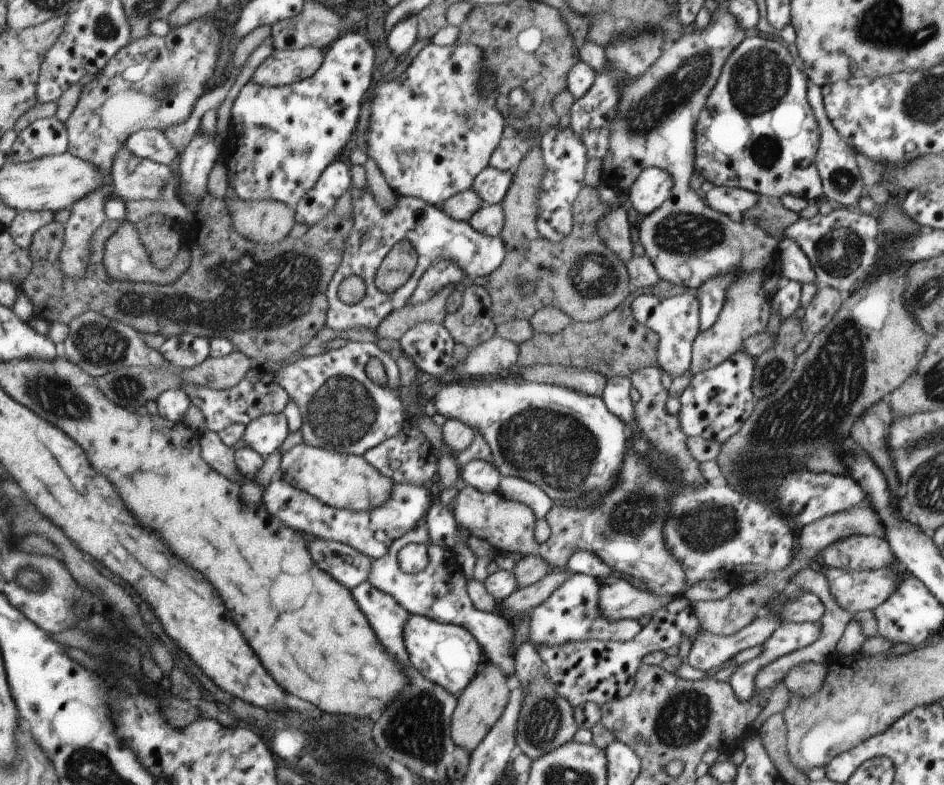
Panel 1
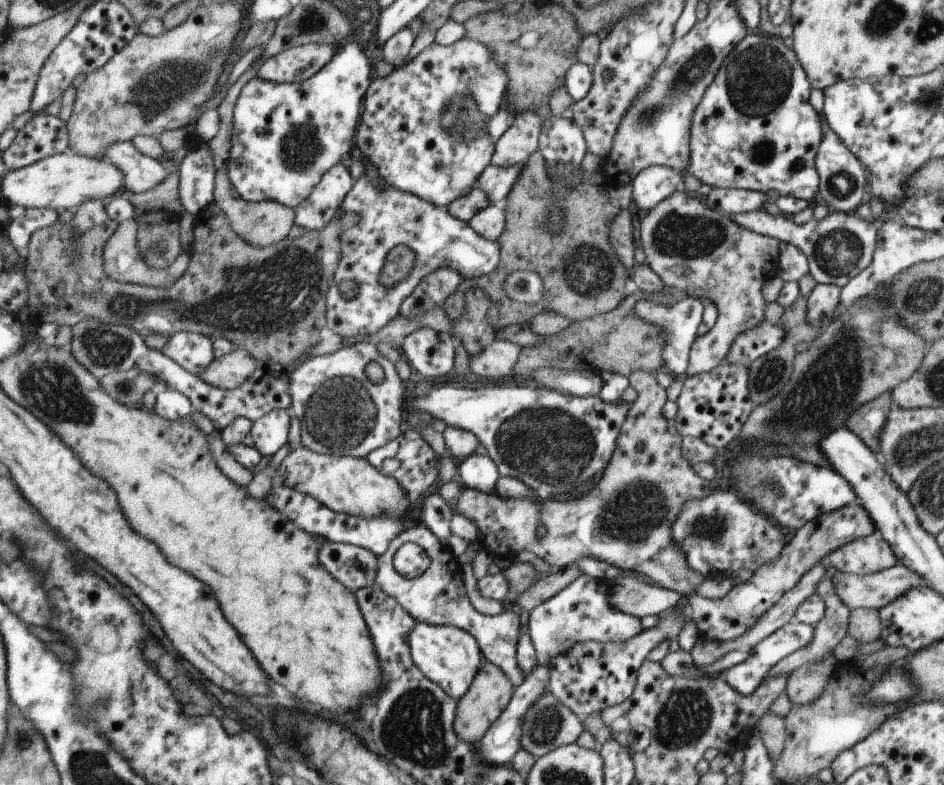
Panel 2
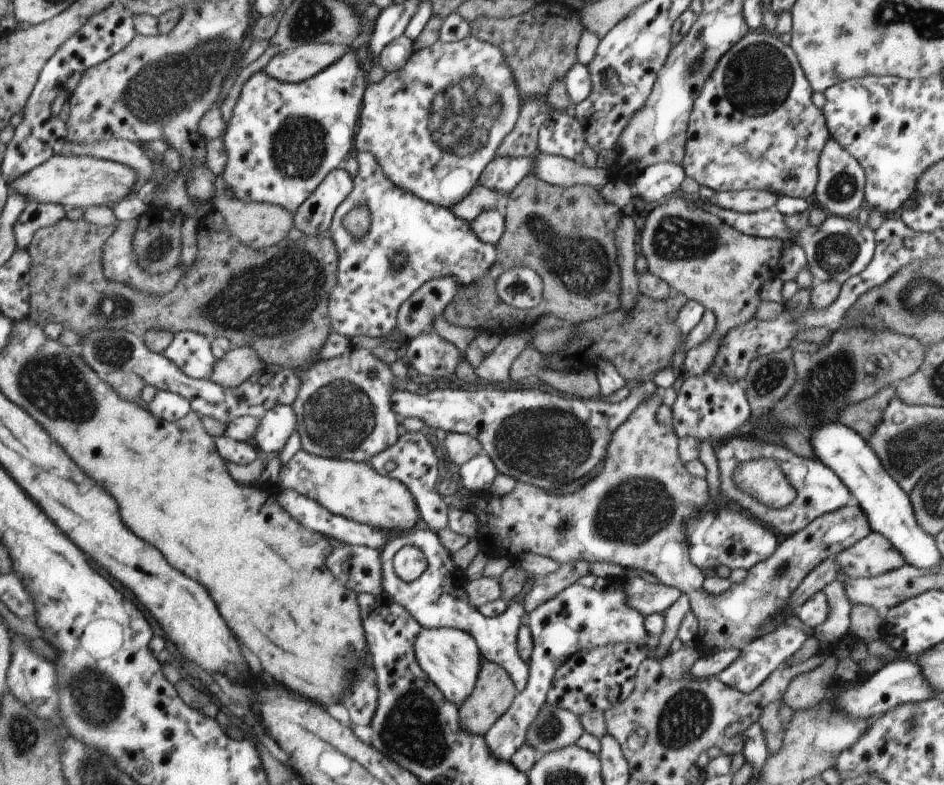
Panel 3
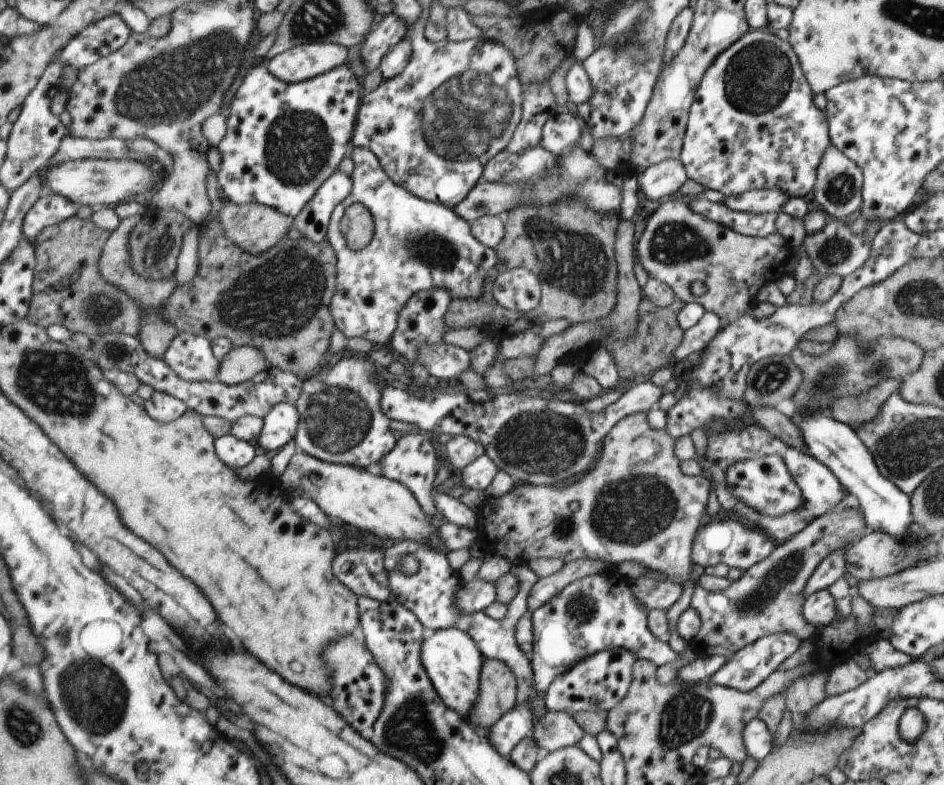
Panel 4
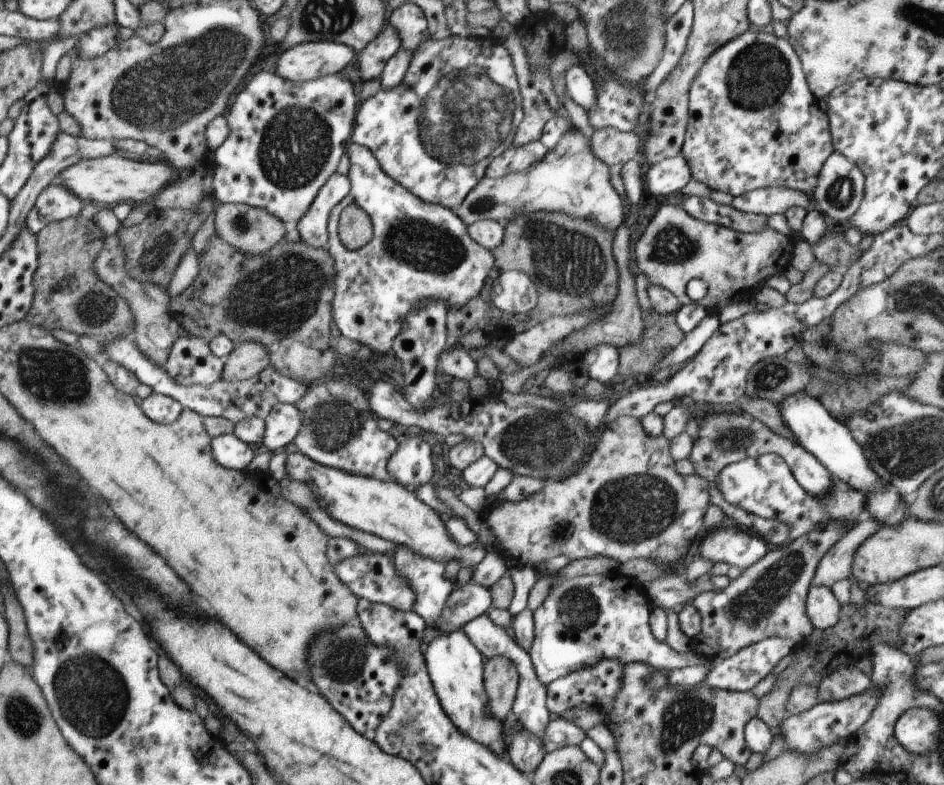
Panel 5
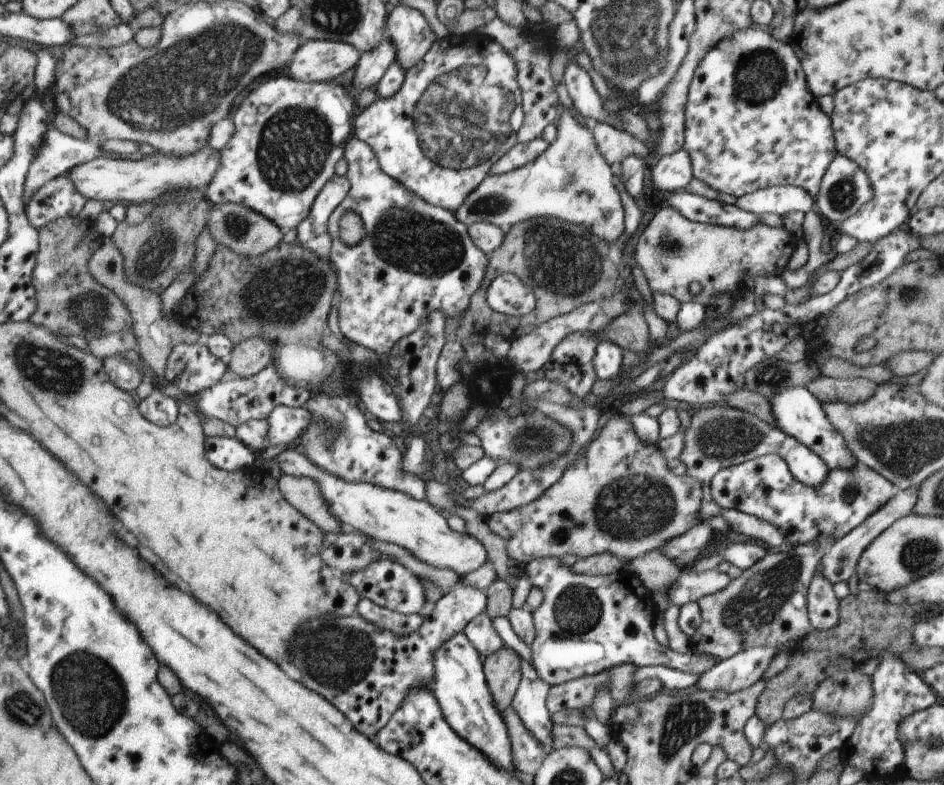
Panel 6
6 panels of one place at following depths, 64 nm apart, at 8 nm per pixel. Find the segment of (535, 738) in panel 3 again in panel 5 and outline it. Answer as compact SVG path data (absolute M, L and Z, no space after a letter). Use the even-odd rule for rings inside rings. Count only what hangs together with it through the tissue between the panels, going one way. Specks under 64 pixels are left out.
M551 716L543 736L539 738L542 740L546 752L551 752L561 747L579 746L585 737L584 731L574 724L565 719Z

